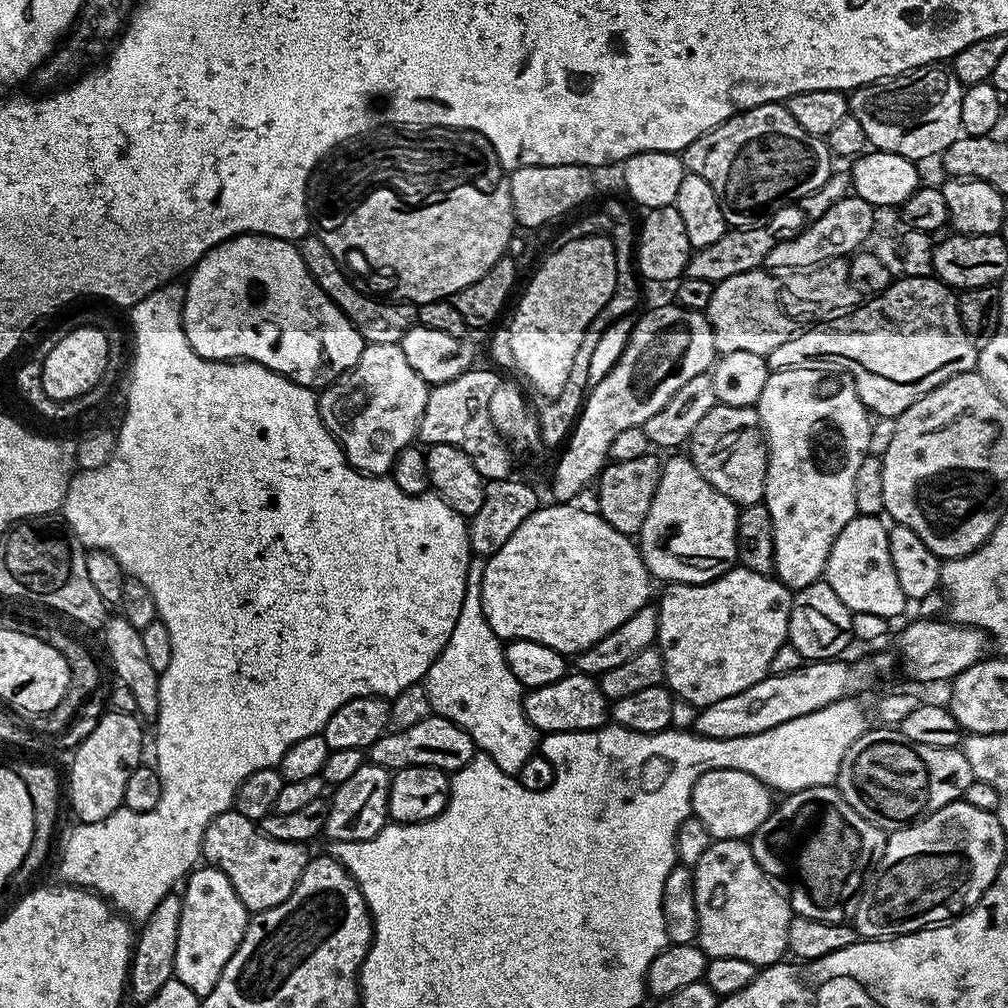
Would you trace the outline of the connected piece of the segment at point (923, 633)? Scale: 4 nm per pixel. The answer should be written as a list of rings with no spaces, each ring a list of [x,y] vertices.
[[[951,619],[945,620],[912,620],[896,636],[896,652],[900,655],[900,664],[912,680],[920,684],[936,684],[939,680],[951,682],[962,670],[970,670],[979,660],[985,659],[990,652],[990,637],[987,632],[969,624],[957,624]]]

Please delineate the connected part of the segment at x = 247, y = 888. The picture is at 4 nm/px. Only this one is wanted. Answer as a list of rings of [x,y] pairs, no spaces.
[[[234,810],[223,812],[221,816],[221,820],[215,817],[210,822],[210,826],[206,826],[206,834],[202,838],[200,847],[203,863],[222,870],[222,874],[226,874],[226,878],[230,878],[238,898],[249,913],[270,910],[270,906],[279,906],[280,903],[286,902],[286,898],[290,898],[290,894],[294,894],[294,886],[298,886],[298,878],[302,878],[302,874],[306,870],[310,859],[310,853],[307,852],[309,849],[303,844],[278,842],[274,838],[270,838],[263,832],[257,821],[246,818]]]

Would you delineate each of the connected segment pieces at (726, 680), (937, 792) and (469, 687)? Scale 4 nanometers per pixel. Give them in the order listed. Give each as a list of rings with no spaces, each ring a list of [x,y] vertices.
[[[737,566],[708,584],[669,583],[665,588],[668,589],[658,603],[656,644],[664,663],[664,684],[673,697],[681,696],[686,703],[693,704],[693,709],[699,710],[722,698],[730,698],[730,694],[738,694],[769,675],[774,650],[788,639],[793,593],[785,584],[771,575],[763,576]]]
[[[872,726],[856,739],[850,750],[846,750],[836,775],[835,787],[839,788],[842,798],[846,798],[846,802],[850,802],[858,814],[862,814],[862,818],[874,826],[892,830],[929,816],[932,812],[942,810],[942,806],[961,799],[972,779],[970,762],[966,762],[959,747],[922,746],[922,742],[910,742],[910,738],[903,736],[895,727]]]
[[[473,555],[469,562],[466,594],[463,596],[454,630],[438,658],[431,664],[422,683],[435,715],[445,717],[459,728],[466,730],[477,749],[483,755],[489,756],[494,766],[498,766],[498,770],[502,770],[507,776],[516,776],[523,764],[537,751],[538,733],[524,713],[525,689],[511,673],[506,664],[503,643],[490,629],[485,615],[482,614],[481,580],[486,564],[487,559],[478,555]]]

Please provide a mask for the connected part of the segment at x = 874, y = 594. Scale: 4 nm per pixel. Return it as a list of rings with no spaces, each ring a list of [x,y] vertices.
[[[857,514],[844,527],[842,534],[838,534],[838,538],[830,550],[830,558],[824,568],[826,583],[832,587],[834,594],[838,594],[838,598],[842,598],[842,602],[852,613],[861,612],[862,614],[878,614],[879,616],[895,618],[895,616],[900,616],[904,612],[906,601],[902,594],[902,586],[898,586],[898,574],[894,574],[894,562],[890,562],[888,530],[889,525],[880,516]]]

